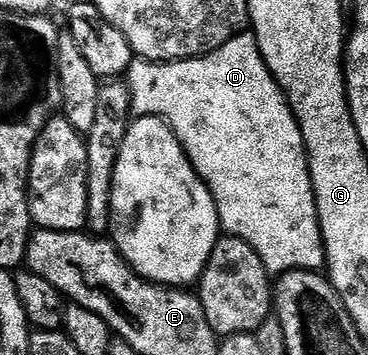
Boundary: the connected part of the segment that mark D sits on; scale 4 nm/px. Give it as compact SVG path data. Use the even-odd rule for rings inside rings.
M244 31L232 39L229 45L223 45L217 51L207 53L203 57L191 57L188 61L168 61L156 63L142 59L132 60L129 70L129 84L131 87L131 108L136 114L145 117L162 117L170 125L177 139L183 144L183 149L191 161L191 166L198 171L199 178L211 188L211 194L215 200L215 206L219 212L219 228L228 237L240 237L247 242L252 250L263 261L268 274L282 275L291 273L295 269L310 269L319 271L324 268L327 252L323 250L323 236L319 226L319 212L315 202L315 192L311 182L311 174L307 167L307 148L301 135L301 127L295 121L295 115L291 112L291 106L287 104L283 90L280 89L275 78L269 75L267 64L263 62L263 56L259 50L259 44L254 32Z

